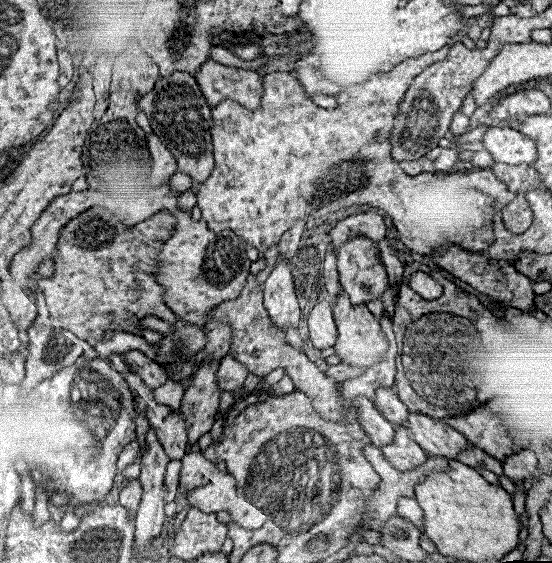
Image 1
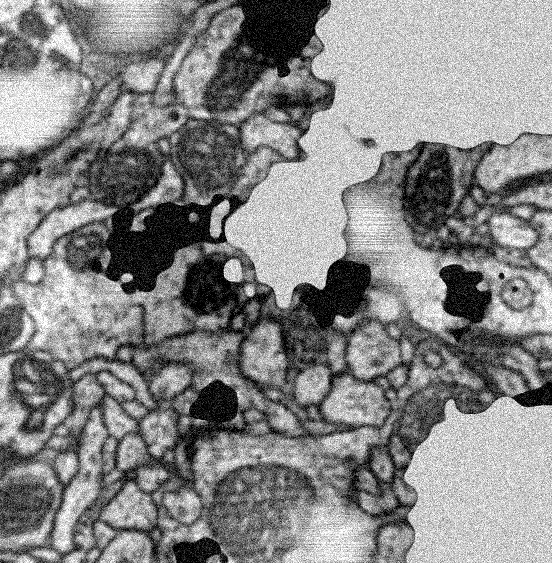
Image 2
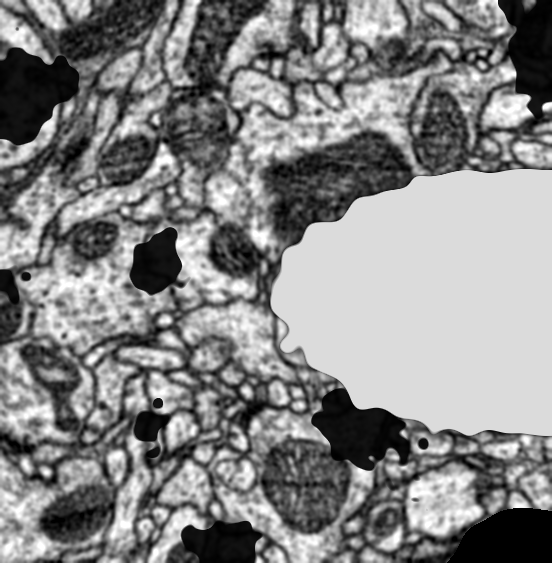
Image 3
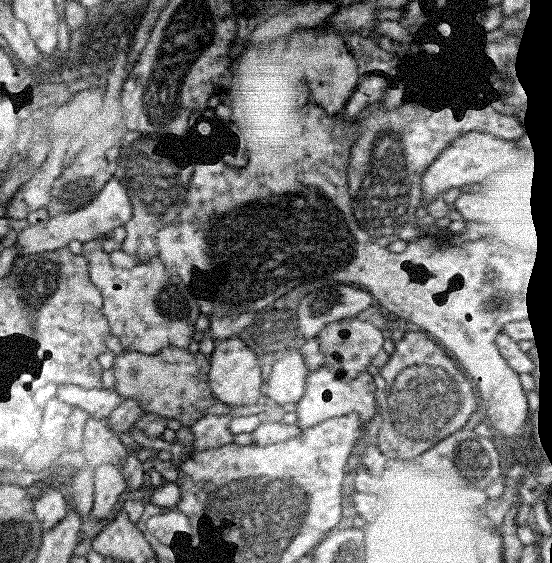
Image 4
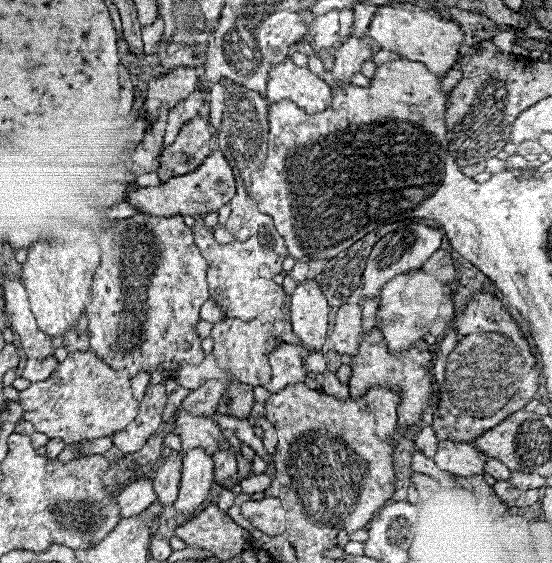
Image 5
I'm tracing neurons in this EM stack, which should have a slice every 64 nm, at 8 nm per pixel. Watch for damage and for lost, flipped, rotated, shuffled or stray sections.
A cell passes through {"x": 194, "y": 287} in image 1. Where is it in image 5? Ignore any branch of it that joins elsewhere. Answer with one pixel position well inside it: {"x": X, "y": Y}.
{"x": 246, "y": 280}

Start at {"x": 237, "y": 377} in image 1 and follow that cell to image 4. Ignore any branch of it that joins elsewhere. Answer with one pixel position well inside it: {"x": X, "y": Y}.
{"x": 154, "y": 425}

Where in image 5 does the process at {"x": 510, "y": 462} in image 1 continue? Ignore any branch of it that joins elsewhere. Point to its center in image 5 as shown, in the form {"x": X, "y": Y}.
{"x": 525, "y": 481}

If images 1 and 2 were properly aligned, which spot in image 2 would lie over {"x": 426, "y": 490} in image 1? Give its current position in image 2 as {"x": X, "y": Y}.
{"x": 390, "y": 531}

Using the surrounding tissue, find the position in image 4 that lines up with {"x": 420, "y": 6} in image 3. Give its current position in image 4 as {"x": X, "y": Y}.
{"x": 370, "y": 38}

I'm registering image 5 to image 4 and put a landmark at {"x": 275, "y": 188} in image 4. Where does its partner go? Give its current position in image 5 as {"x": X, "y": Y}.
{"x": 360, "y": 124}

